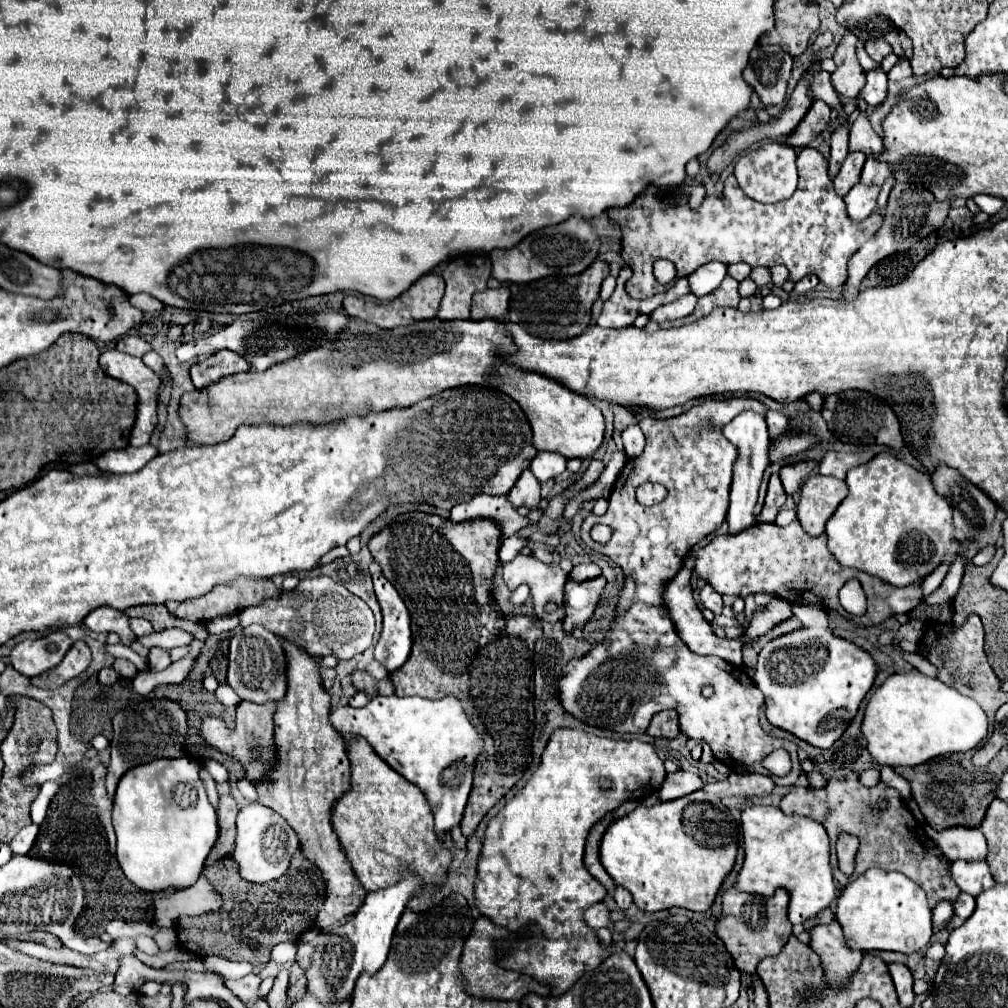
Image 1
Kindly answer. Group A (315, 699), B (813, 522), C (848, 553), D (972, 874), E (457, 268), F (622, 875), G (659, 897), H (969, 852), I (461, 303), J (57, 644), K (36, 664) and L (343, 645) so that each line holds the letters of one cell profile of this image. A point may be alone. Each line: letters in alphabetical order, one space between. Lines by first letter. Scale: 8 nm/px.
A
B
C
D
E I
F G
H
J K
L

